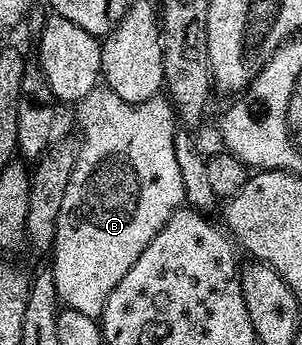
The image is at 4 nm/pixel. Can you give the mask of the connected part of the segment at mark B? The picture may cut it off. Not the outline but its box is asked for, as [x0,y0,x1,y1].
[51,87,185,318]

